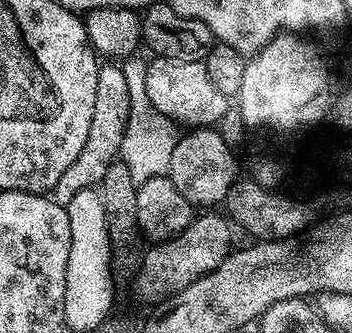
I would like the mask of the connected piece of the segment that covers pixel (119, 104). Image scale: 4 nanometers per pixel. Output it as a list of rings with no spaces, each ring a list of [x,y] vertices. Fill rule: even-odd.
[[[107,61],[100,64],[97,75],[96,100],[93,101],[92,120],[89,123],[88,136],[85,137],[84,148],[77,159],[61,173],[51,197],[58,204],[66,206],[81,189],[98,186],[102,182],[105,170],[119,155],[121,141],[124,140],[125,129],[129,117],[129,85],[126,84],[123,68],[120,64]]]

